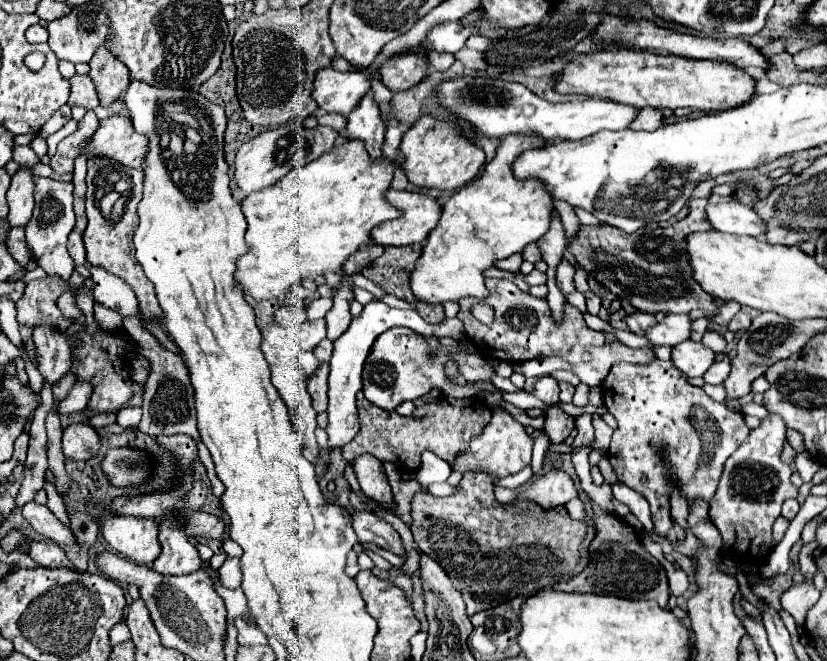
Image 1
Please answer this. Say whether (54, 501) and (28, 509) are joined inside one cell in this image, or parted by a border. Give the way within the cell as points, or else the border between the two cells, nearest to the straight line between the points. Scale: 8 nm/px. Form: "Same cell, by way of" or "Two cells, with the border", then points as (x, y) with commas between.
Two cells, with the border (46, 506), (59, 520), (71, 527)

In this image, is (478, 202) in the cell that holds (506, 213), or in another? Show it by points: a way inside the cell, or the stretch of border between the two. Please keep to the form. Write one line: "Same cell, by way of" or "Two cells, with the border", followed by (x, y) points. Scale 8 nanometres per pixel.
Same cell, by way of (494, 208)

